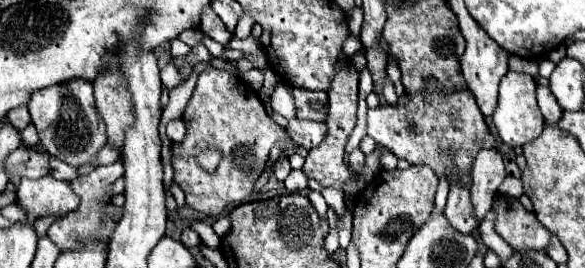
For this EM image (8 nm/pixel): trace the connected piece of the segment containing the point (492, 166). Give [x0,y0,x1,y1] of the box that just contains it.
[471,149,507,221]

